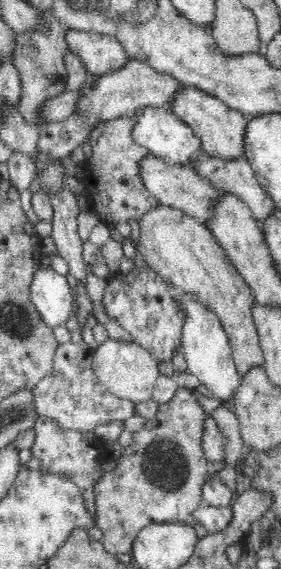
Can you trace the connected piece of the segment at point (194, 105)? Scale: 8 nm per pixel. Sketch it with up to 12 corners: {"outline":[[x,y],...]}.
{"outline":[[194,87],[167,108],[203,151],[246,160],[249,118]]}

